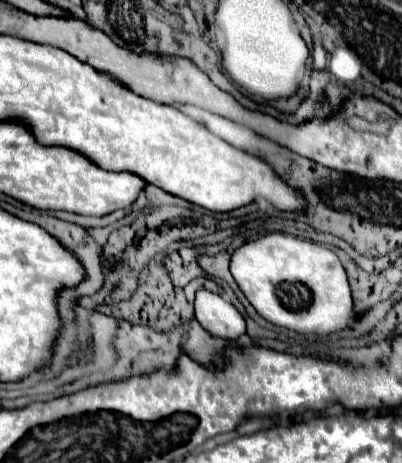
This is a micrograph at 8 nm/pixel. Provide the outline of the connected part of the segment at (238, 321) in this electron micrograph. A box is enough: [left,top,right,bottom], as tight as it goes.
[194,290,246,340]

